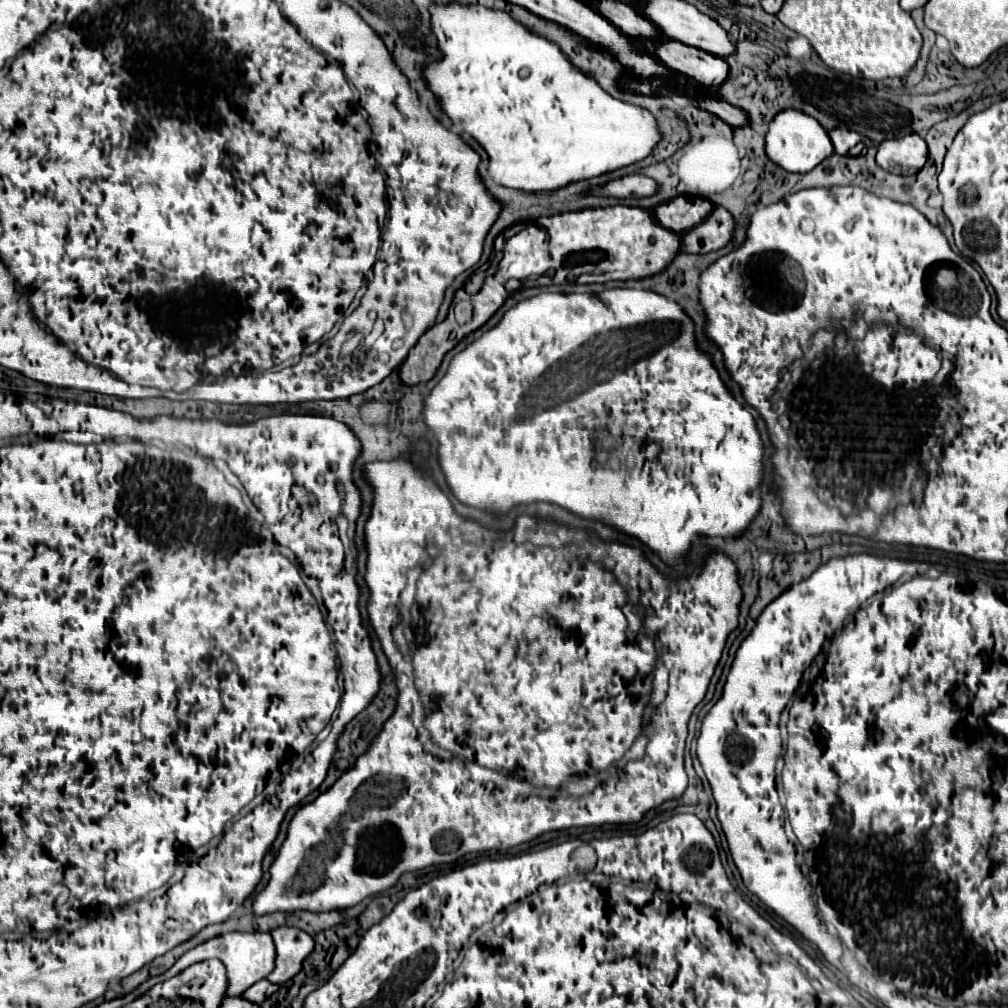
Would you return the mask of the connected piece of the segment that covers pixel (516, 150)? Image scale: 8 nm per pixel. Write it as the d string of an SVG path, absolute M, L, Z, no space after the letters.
M432 3L428 5L428 13L430 13L430 31L434 33L436 37L436 43L438 43L438 49L442 51L442 59L426 65L422 69L422 75L424 75L424 81L428 85L428 89L434 93L444 117L450 121L450 123L462 123L462 129L474 137L488 153L490 157L490 163L488 163L488 173L494 181L498 181L500 185L504 187L510 187L510 189L518 189L518 191L526 191L526 193L538 193L538 191L558 191L570 183L576 183L576 181L584 181L584 179L592 179L592 177L600 177L600 175L606 175L606 173L612 173L616 169L622 169L622 167L628 167L632 163L638 163L642 159L646 159L652 149L662 141L662 133L658 129L658 121L656 117L644 109L644 107L638 107L638 105L630 105L630 103L624 103L620 99L614 99L612 95L608 95L594 77L582 73L576 65L572 65L572 61L562 55L556 47L556 55L548 49L548 53L536 53L536 49L532 49L534 45L540 47L542 39L538 39L536 33L528 31L520 21L512 19L510 13L506 11L500 11L500 9L488 9L488 7L482 7L482 5L464 5L464 3Z

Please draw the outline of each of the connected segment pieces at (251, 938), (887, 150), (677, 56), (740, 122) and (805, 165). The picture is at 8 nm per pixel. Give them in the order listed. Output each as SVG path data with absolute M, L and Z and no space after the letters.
M234 931L234 933L224 933L224 935L218 935L202 945L196 945L194 949L188 951L188 955L182 955L176 965L172 965L166 973L160 975L160 983L178 975L182 969L202 961L202 959L210 959L210 957L216 957L220 959L224 965L226 965L226 975L228 975L228 991L226 995L228 997L238 997L242 995L250 985L254 985L256 981L264 979L270 971L272 971L272 965L274 965L274 943L272 943L272 937L270 933L260 933L260 931L254 931L254 933L244 933L244 931Z
M912 133L902 139L882 141L876 153L876 163L896 175L914 175L918 173L928 159L926 141Z
M646 41L644 45L648 45L648 49L656 49L656 53L660 53L660 61L672 65L676 73L688 73L688 77L692 77L698 85L714 89L728 79L730 65L722 57L678 41L664 41L664 45L652 45L652 41Z
M692 101L692 103L696 103L698 107L714 113L714 115L718 115L720 119L724 119L732 127L748 125L748 115L742 109L736 109L734 105L730 105L726 101Z
M786 109L772 119L772 125L766 133L766 153L776 165L786 171L808 173L834 153L834 145L828 137L828 131L814 117L808 117L806 113L794 109Z

